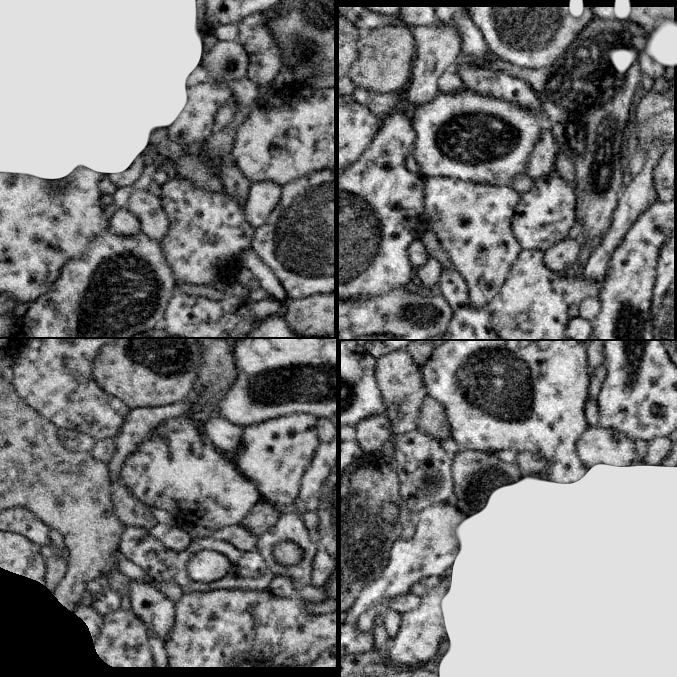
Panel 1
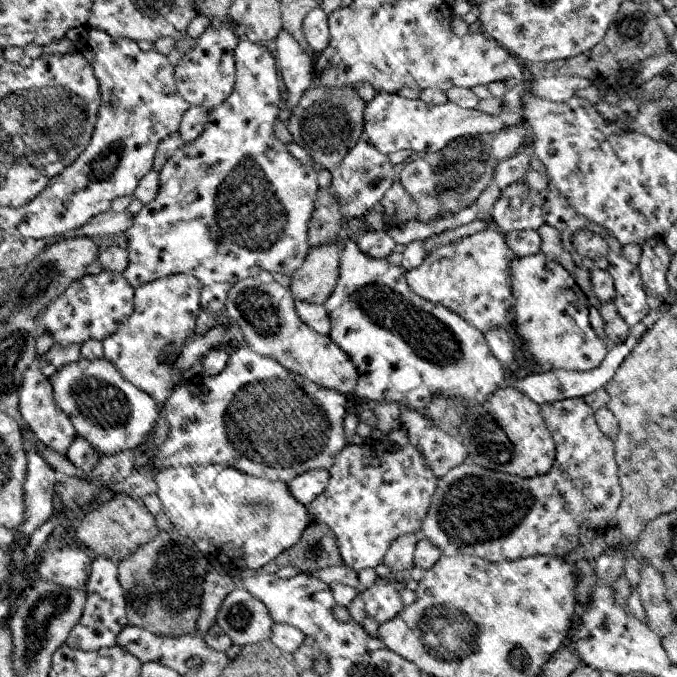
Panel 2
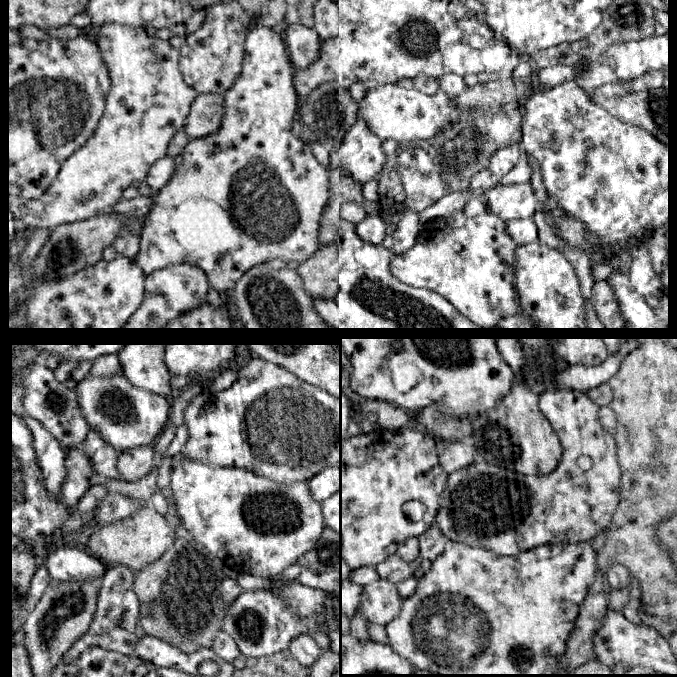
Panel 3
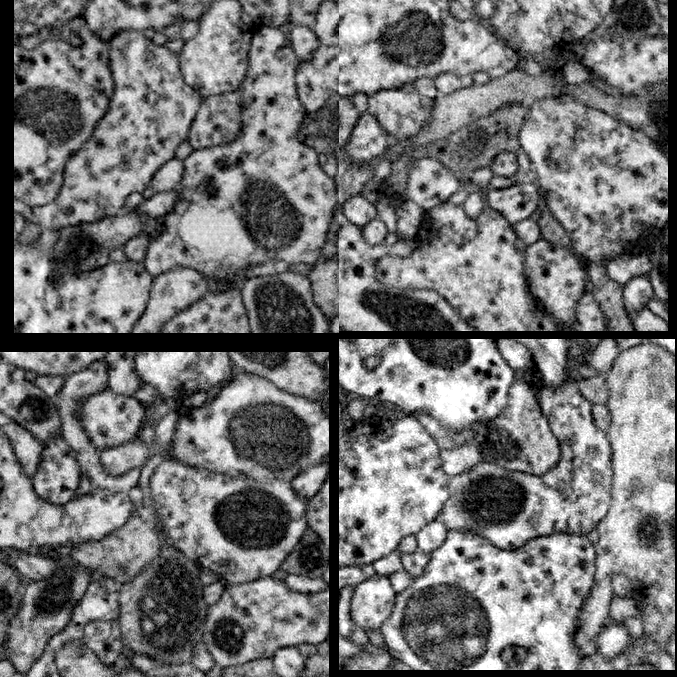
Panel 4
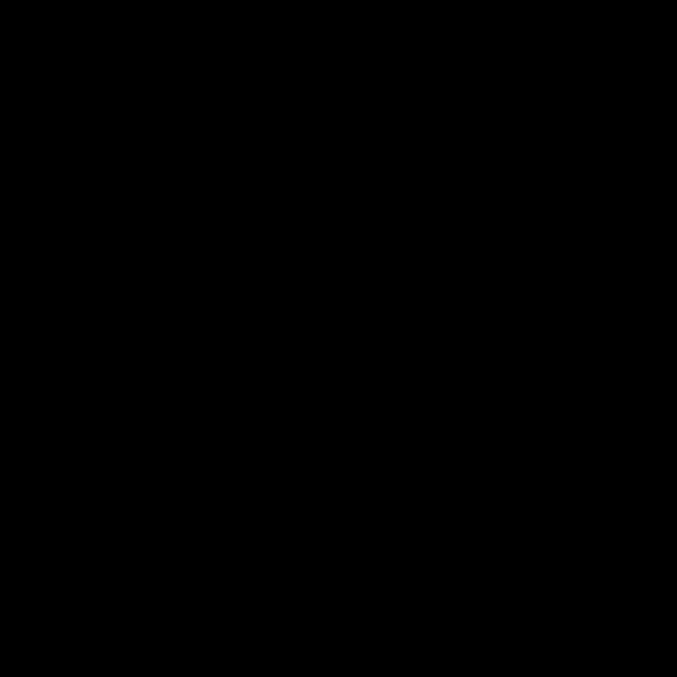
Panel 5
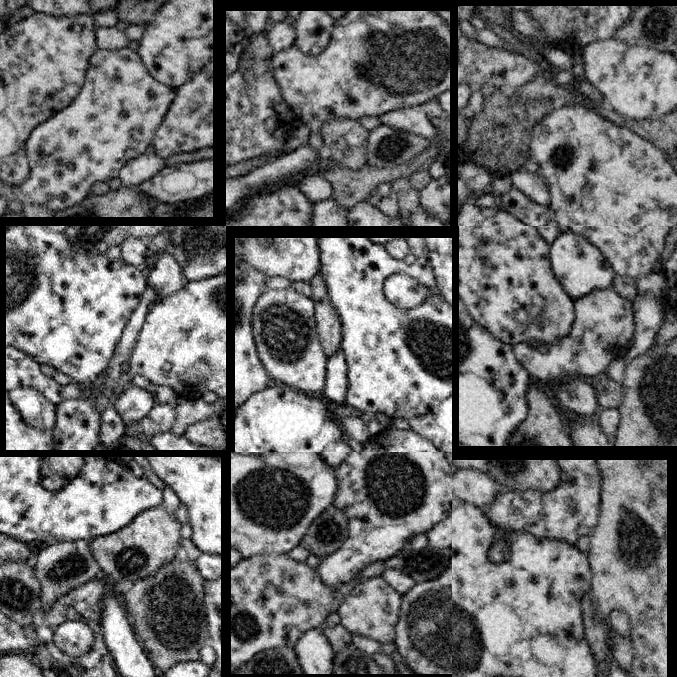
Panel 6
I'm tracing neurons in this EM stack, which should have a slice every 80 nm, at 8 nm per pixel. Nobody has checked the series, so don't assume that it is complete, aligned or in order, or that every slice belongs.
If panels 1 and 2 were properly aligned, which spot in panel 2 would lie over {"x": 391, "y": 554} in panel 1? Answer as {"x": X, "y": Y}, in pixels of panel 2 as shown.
{"x": 439, "y": 144}

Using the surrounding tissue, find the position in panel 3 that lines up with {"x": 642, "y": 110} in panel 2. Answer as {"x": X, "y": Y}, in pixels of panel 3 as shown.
{"x": 633, "y": 99}

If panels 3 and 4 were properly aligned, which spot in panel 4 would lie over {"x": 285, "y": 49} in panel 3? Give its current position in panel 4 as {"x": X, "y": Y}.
{"x": 290, "y": 54}

